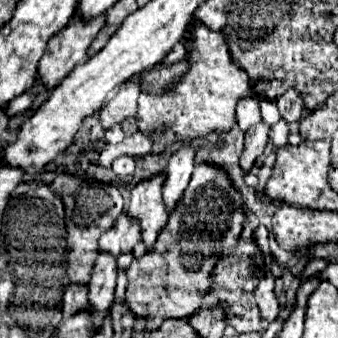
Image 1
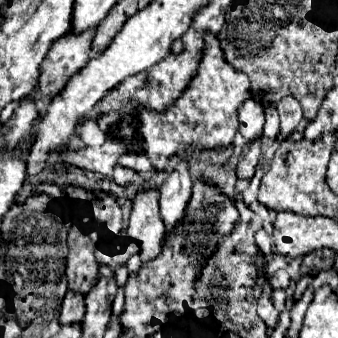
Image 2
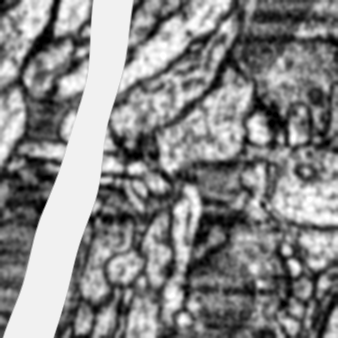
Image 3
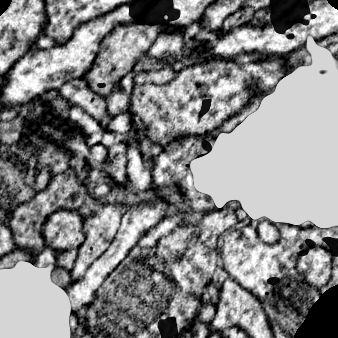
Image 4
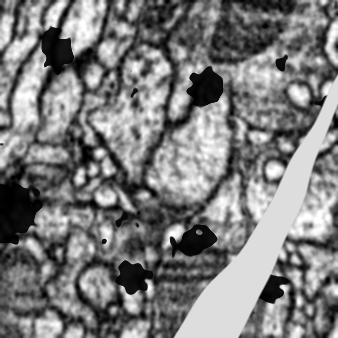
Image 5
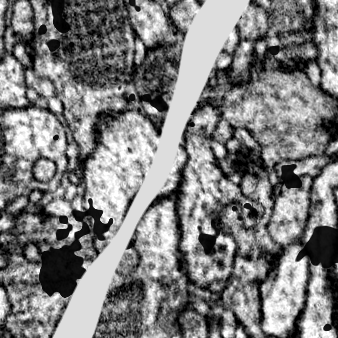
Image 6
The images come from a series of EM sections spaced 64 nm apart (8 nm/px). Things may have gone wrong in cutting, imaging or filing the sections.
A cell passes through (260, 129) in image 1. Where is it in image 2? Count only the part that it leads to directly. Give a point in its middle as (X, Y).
(246, 168)

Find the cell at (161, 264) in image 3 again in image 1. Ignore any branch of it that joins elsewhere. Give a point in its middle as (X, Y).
(147, 207)

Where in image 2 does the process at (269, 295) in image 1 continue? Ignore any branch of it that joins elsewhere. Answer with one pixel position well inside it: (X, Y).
(267, 312)

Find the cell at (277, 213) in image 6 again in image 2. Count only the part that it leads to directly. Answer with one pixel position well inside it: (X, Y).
(67, 57)

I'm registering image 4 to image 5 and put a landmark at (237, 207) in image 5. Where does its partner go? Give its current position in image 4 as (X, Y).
(210, 244)

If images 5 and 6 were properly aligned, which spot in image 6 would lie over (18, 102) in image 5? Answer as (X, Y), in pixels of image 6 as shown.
(332, 216)

